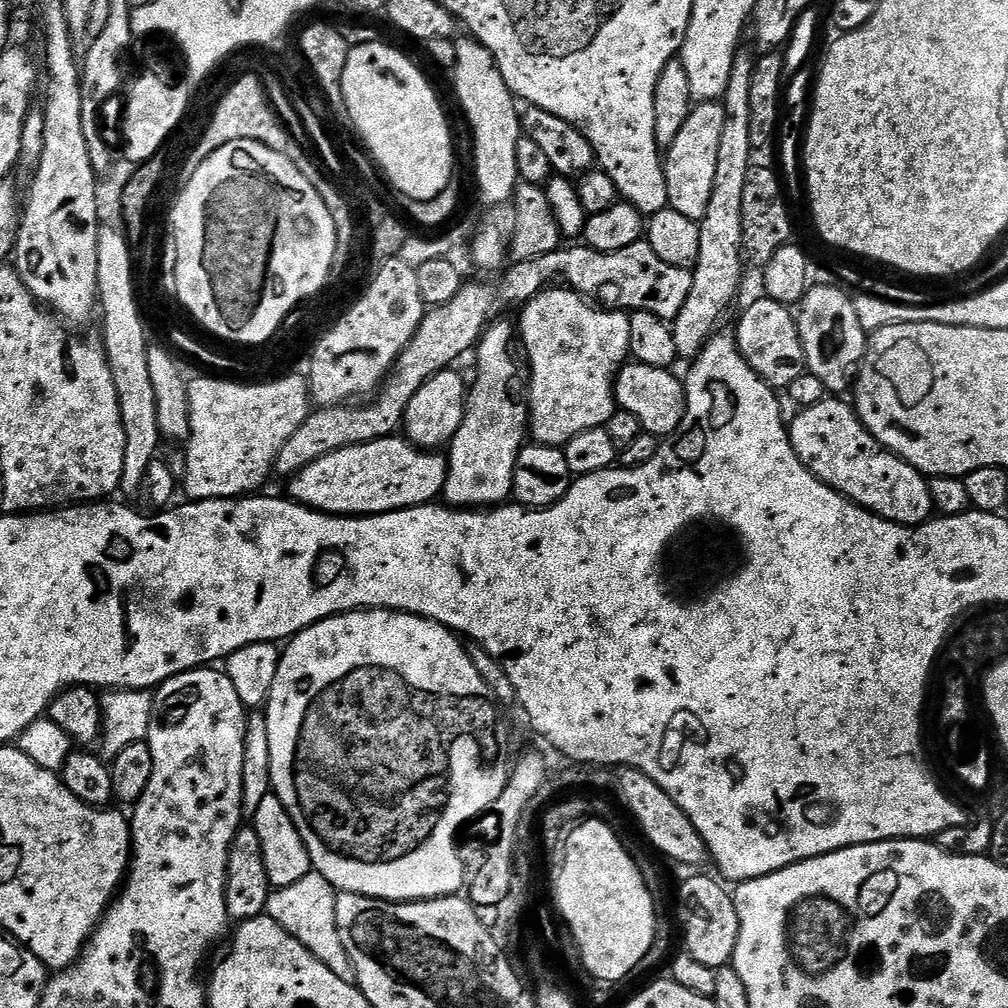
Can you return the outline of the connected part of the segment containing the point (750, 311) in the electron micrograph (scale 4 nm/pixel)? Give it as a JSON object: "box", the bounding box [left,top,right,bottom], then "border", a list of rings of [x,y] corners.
{"box":[734,298,805,390],"border":[[[759,298],[740,316],[734,335],[744,361],[752,367],[773,390],[787,390],[800,376],[805,375],[802,339],[799,337],[796,316],[786,304]]]}

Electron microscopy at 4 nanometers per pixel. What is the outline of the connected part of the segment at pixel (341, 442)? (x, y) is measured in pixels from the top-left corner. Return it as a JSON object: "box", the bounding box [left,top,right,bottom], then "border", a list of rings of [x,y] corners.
{"box":[275,238,692,478],"border":[[[644,238],[634,242],[634,246],[626,246],[626,250],[613,252],[599,252],[587,246],[561,246],[555,252],[542,254],[533,260],[509,263],[495,278],[480,278],[484,280],[476,280],[473,284],[472,281],[465,282],[450,302],[425,311],[414,338],[405,346],[387,380],[371,399],[359,406],[335,404],[333,408],[317,407],[309,412],[306,422],[302,422],[286,446],[278,450],[275,475],[283,478],[297,476],[302,469],[310,466],[310,462],[318,462],[318,458],[326,454],[393,435],[404,423],[410,398],[422,390],[427,380],[451,369],[459,356],[467,352],[469,355],[480,343],[485,328],[503,317],[507,308],[519,309],[533,296],[559,281],[556,280],[559,276],[564,276],[563,283],[572,291],[605,309],[649,312],[669,322],[675,320],[682,306],[686,306],[692,285],[689,269],[662,262]]]}

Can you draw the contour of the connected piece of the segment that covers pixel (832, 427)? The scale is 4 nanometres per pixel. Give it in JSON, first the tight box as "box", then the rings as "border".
{"box":[788,398,934,526],"border":[[[821,398],[817,404],[800,408],[797,416],[790,420],[788,438],[798,458],[823,484],[828,484],[867,512],[895,524],[915,526],[924,523],[934,512],[924,473],[881,448],[864,429],[855,407],[842,401],[840,398]]]}

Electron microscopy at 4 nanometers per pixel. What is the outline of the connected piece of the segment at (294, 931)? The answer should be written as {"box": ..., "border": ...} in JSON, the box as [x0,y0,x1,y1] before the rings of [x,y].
{"box":[266,870,356,982],"border":[[[312,870],[292,886],[275,889],[268,900],[266,914],[274,918],[274,922],[278,922],[282,930],[286,930],[286,934],[298,938],[298,942],[302,942],[302,946],[306,946],[306,950],[310,950],[314,958],[318,958],[327,968],[334,970],[338,978],[352,982],[356,979],[356,971],[352,969],[346,946],[342,946],[342,938],[338,938],[336,894],[337,889],[333,888],[330,882],[326,882],[322,874]]]}

